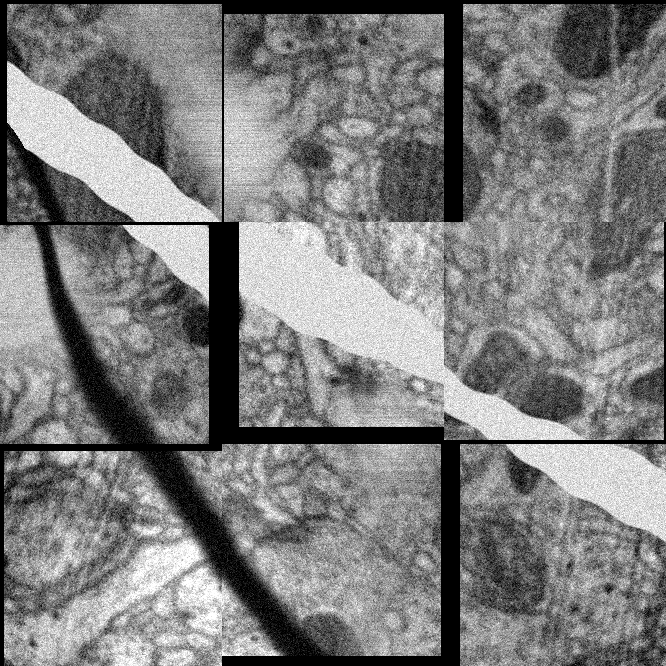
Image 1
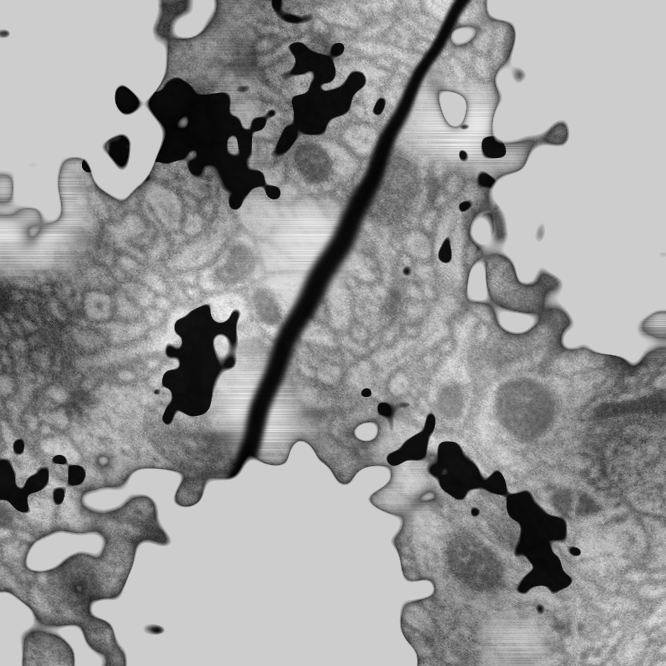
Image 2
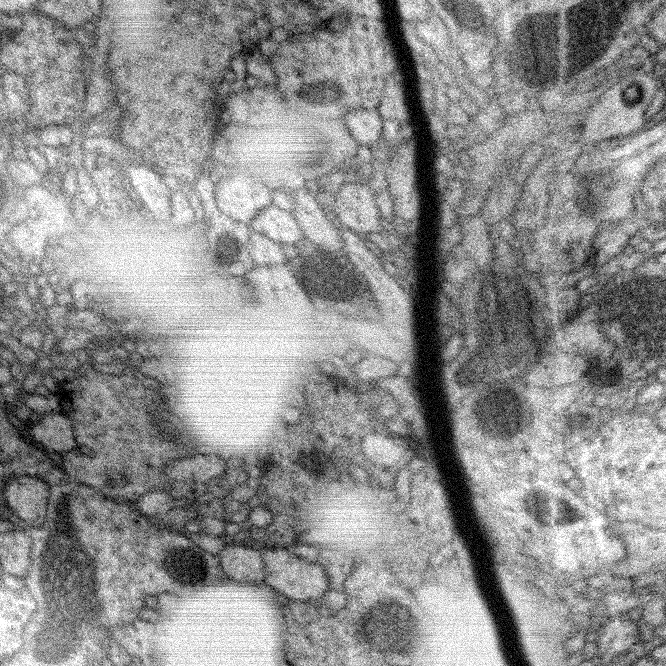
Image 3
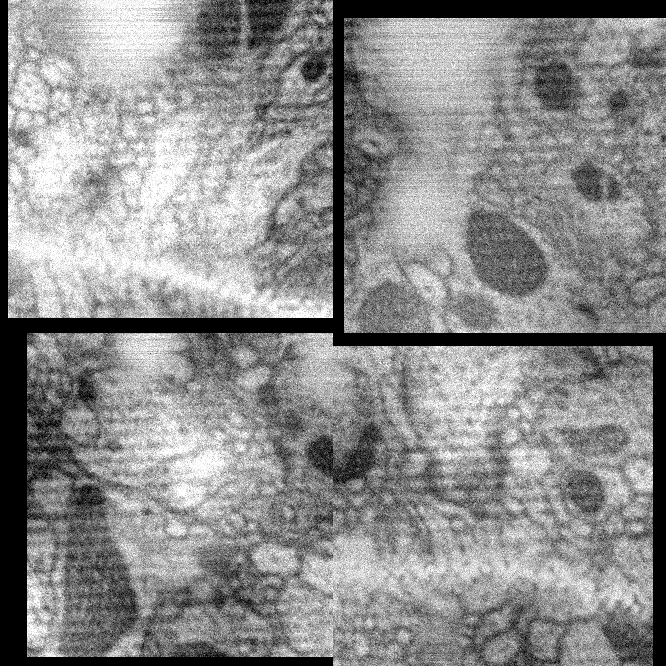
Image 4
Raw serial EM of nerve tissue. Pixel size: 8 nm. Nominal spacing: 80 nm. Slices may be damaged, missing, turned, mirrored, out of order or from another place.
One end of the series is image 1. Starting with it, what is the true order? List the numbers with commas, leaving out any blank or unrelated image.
1, 2, 3, 4

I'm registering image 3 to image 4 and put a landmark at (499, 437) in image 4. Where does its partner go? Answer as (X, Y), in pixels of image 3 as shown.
(215, 89)

